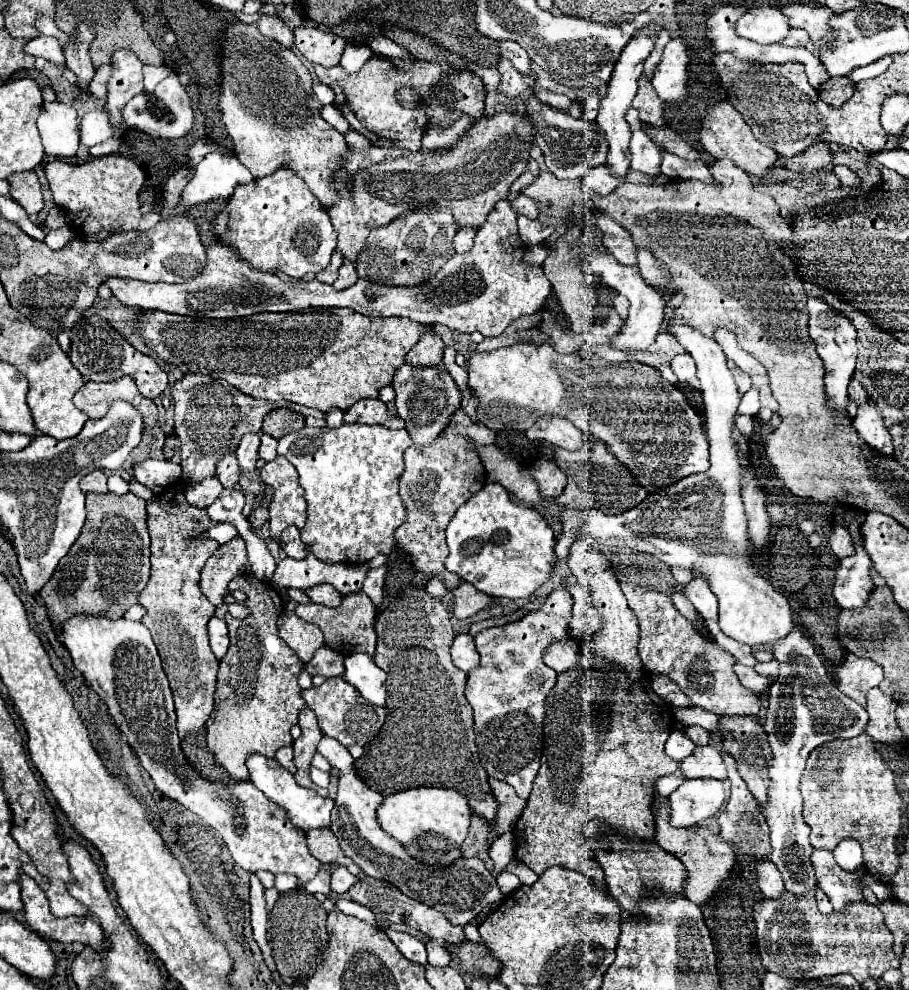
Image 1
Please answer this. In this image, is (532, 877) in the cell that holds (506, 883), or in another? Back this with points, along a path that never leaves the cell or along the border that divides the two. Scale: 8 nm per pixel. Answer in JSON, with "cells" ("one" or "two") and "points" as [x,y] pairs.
{"cells":"two","points":[[506,873],[516,875],[519,878],[521,885]]}

